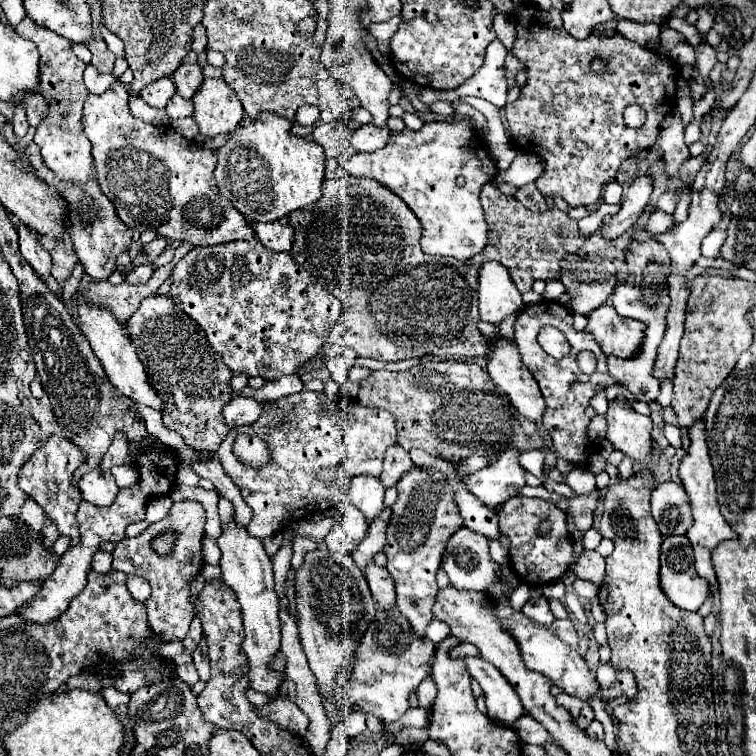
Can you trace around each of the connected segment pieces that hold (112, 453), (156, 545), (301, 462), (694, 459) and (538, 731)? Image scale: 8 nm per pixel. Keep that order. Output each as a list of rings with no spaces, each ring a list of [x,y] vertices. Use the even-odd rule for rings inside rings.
[[[116,434],[116,438],[112,440],[112,446],[108,448],[108,452],[102,458],[100,468],[112,468],[112,466],[120,466],[120,464],[130,464],[128,440],[122,434]]]
[[[162,532],[160,536],[156,536],[156,540],[152,540],[152,548],[160,556],[168,556],[168,552],[172,552],[174,542],[176,542],[176,532]]]
[[[302,390],[298,394],[262,404],[260,418],[250,426],[232,428],[216,454],[228,476],[240,488],[242,498],[254,512],[254,518],[250,520],[246,530],[252,536],[264,540],[266,536],[276,534],[286,524],[308,518],[310,512],[328,508],[340,512],[340,508],[346,504],[354,506],[346,495],[352,478],[358,474],[378,478],[382,472],[384,452],[394,442],[396,426],[390,412],[384,412],[380,408],[364,408],[358,402],[344,398],[338,398],[334,404],[326,406],[324,392]],[[240,434],[260,436],[272,452],[272,462],[260,468],[240,462],[232,452],[234,440]],[[324,468],[336,468],[336,472],[340,474],[340,478],[330,486],[318,478],[320,470]]]
[[[696,424],[690,428],[690,448],[686,458],[680,464],[680,478],[682,484],[690,496],[690,504],[692,504],[692,516],[694,516],[694,524],[692,528],[686,532],[686,536],[690,538],[690,544],[694,548],[694,560],[696,560],[696,572],[700,578],[708,580],[710,592],[708,592],[708,600],[700,606],[698,614],[705,618],[712,612],[714,606],[714,598],[716,598],[716,574],[712,568],[712,548],[716,548],[720,542],[728,540],[728,538],[736,538],[736,532],[732,532],[732,528],[728,526],[728,522],[722,518],[718,502],[716,502],[716,482],[714,482],[714,472],[712,472],[712,464],[710,464],[710,456],[708,456],[708,446],[706,446],[706,434],[704,434],[704,424]]]
[[[524,714],[518,724],[514,726],[514,730],[518,732],[520,740],[524,740],[524,744],[544,744],[550,740],[548,732],[542,728],[542,724],[538,720],[534,720],[532,716]]]

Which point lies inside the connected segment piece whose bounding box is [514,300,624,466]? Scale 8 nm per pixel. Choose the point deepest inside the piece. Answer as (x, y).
(567, 391)

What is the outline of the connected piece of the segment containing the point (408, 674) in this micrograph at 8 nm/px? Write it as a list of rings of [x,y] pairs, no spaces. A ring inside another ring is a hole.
[[[396,608],[378,610],[356,650],[354,676],[348,682],[348,688],[344,686],[344,692],[358,708],[374,714],[384,724],[396,722],[408,710],[408,694],[428,676],[432,654],[434,644],[426,638],[416,638],[408,620]]]

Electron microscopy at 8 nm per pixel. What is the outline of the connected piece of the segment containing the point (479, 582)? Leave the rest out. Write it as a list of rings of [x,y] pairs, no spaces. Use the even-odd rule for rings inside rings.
[[[460,528],[450,536],[442,568],[458,590],[486,590],[498,572],[488,554],[488,538],[468,528]]]

